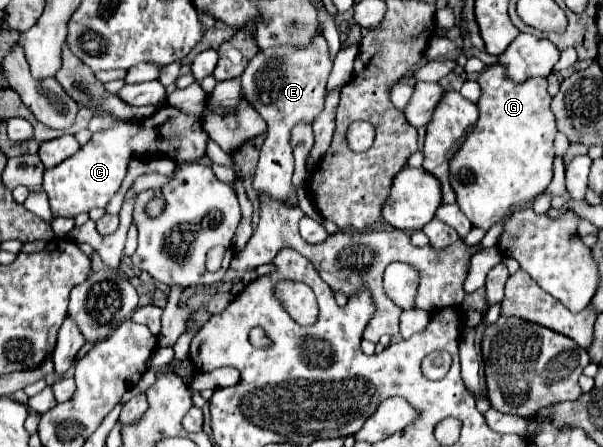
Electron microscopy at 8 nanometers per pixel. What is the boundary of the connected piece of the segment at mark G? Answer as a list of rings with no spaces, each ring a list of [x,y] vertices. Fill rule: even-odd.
[[[493,64],[479,74],[477,84],[481,86],[481,98],[477,102],[479,122],[475,124],[475,128],[469,132],[461,148],[451,158],[449,182],[457,194],[457,204],[461,212],[467,214],[473,226],[489,230],[495,222],[505,220],[505,212],[515,202],[527,202],[549,186],[553,178],[553,158],[555,158],[553,140],[557,134],[557,126],[549,108],[551,96],[547,94],[545,78],[533,78],[517,86],[505,78],[505,70],[499,64],[497,66]]]

